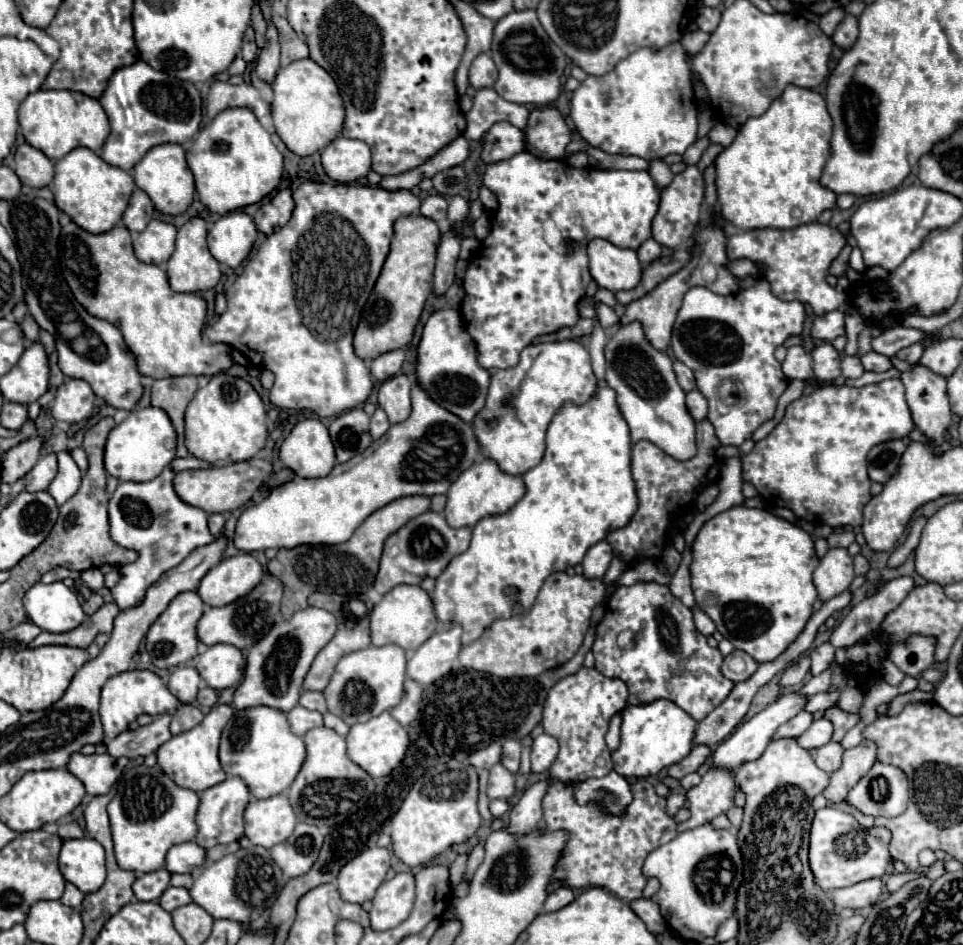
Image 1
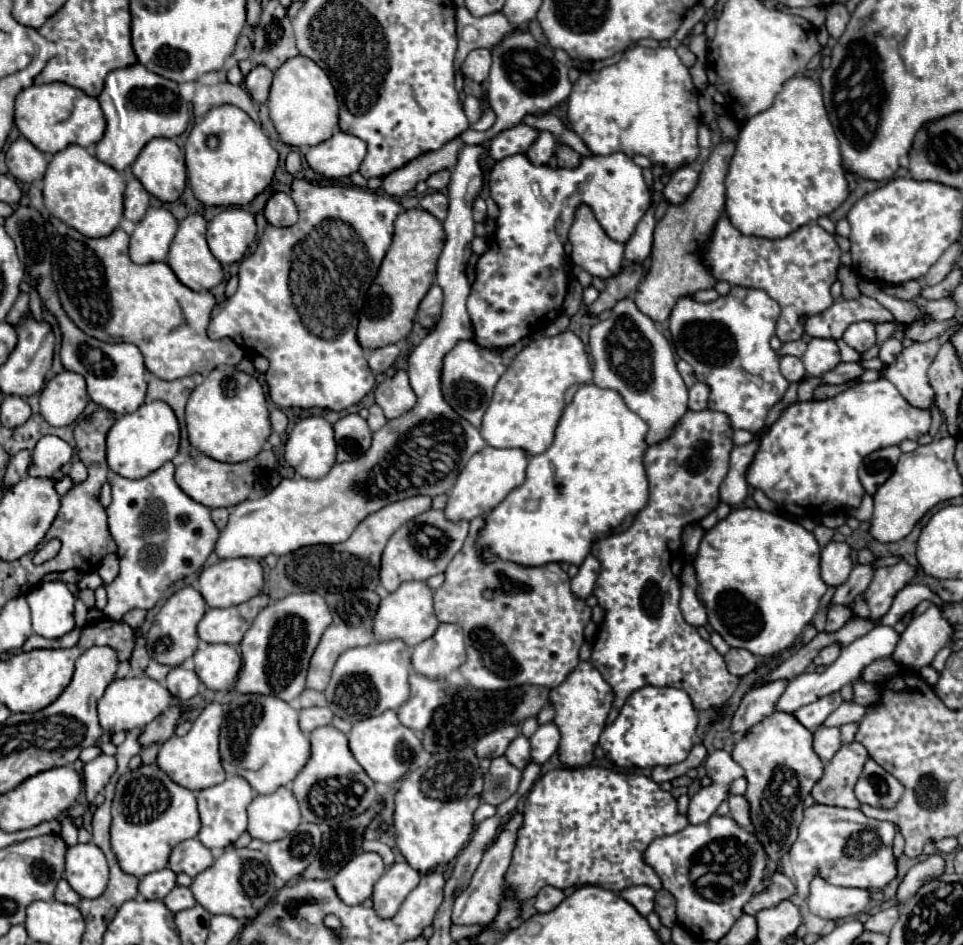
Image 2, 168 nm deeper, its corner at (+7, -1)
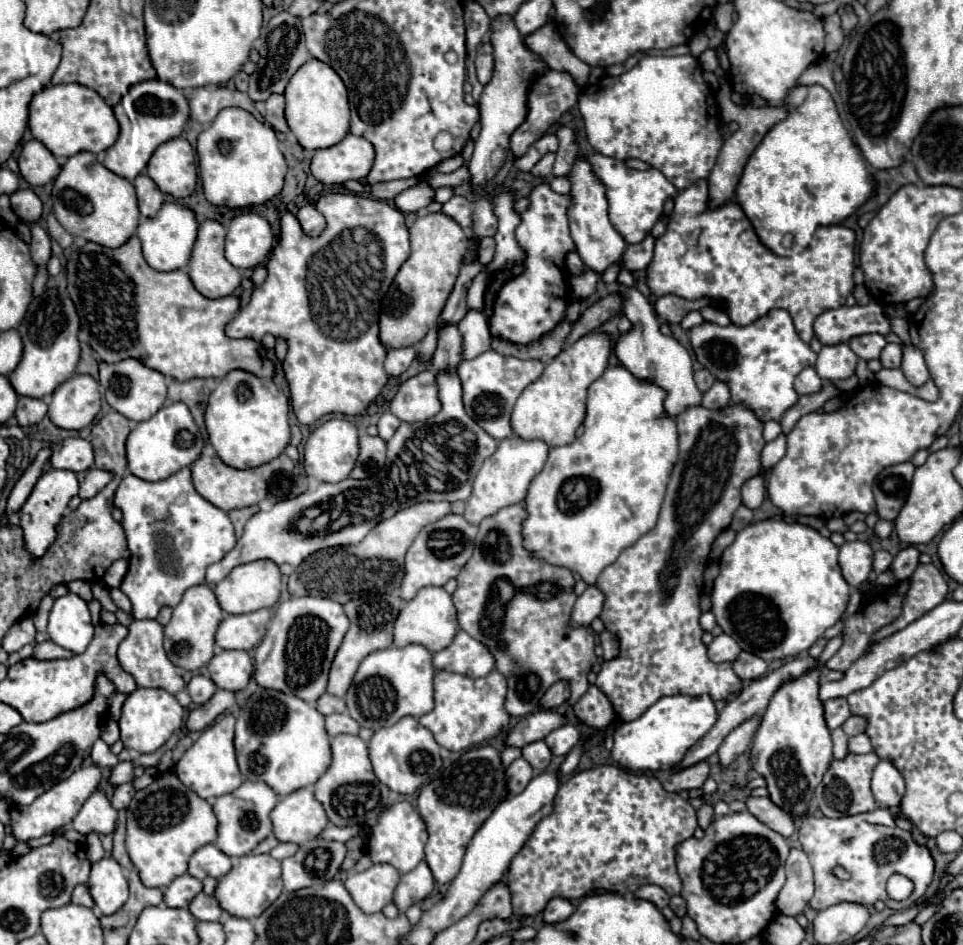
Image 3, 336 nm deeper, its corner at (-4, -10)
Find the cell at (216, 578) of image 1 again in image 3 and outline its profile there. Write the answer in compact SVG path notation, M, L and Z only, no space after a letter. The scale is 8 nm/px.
M269 559L239 565L221 583L215 585L215 597L221 609L235 615L251 613L263 607L273 607L279 601L279 595L281 595L281 571Z

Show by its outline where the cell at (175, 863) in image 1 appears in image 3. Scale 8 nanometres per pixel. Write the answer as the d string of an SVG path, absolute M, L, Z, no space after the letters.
M205 845L197 849L189 861L189 873L197 879L205 877L223 877L231 869L231 859L219 851L215 845Z

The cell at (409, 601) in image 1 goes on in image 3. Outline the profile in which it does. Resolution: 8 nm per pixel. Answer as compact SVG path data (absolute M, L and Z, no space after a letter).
M423 587L417 593L417 597L411 599L407 607L399 613L393 635L395 635L395 647L421 643L431 653L435 653L449 647L457 631L459 631L459 625L455 619L455 605L451 601L451 595L443 587Z

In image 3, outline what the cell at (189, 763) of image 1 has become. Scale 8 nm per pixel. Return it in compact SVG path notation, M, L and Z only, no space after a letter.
M231 713L221 715L211 727L207 727L201 733L201 737L185 751L185 755L175 765L175 775L179 777L179 781L207 801L213 801L219 795L231 793L243 783L243 775L235 759L233 727L235 727L235 717Z

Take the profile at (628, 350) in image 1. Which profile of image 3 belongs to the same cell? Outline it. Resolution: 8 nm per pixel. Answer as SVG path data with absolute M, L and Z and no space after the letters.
M619 285L617 293L623 297L623 313L633 323L633 329L629 333L621 335L619 341L615 343L615 355L617 355L619 363L623 367L627 367L635 377L655 381L659 387L663 387L667 391L665 411L671 417L675 417L677 413L681 413L689 405L699 405L703 395L693 381L693 363L691 363L687 349L679 341L675 341L673 337L665 337L659 331L655 309L635 287Z

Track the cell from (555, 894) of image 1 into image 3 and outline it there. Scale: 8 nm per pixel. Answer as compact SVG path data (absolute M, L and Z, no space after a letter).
M555 897L547 903L545 911L543 911L543 921L545 923L559 923L563 919L567 919L573 913L573 905L567 899Z

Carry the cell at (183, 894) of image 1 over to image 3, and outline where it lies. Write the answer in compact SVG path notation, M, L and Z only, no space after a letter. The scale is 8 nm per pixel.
M199 893L199 895L191 901L189 911L191 911L199 921L219 921L221 915L223 915L223 909L221 909L219 901L217 901L213 895L205 895L205 893Z

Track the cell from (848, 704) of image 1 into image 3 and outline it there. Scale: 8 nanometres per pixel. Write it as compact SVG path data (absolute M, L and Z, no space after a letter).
M839 727L839 729L835 729L833 733L833 757L835 759L843 759L849 751L847 751L847 741L849 741L849 737L847 737L847 733Z

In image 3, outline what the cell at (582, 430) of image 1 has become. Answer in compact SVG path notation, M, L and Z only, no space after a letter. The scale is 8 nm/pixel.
M611 365L605 369L605 373L595 379L589 387L589 397L587 397L587 417L585 417L585 431L581 437L577 437L573 443L569 445L561 445L561 447L551 447L549 451L549 459L545 463L545 469L531 481L531 487L529 487L529 493L525 497L525 509L529 513L529 517L523 521L523 537L525 537L525 547L537 555L539 559L545 559L547 563L553 563L553 565L561 565L561 567L569 567L571 571L577 571L583 581L587 585L595 585L599 573L603 571L603 567L611 565L619 553L627 547L631 547L641 535L645 535L649 529L655 527L657 523L657 515L659 515L659 509L661 509L661 503L663 503L663 495L665 495L665 489L667 489L667 483L669 483L669 477L671 477L671 471L673 471L673 465L677 461L677 455L679 455L679 433L677 433L677 423L675 423L675 417L667 415L665 407L663 407L663 401L665 401L667 393L655 385L653 381L643 381L643 379L637 379L631 371L627 371L623 365Z

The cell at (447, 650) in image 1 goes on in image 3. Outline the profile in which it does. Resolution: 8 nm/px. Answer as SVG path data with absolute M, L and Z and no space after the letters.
M459 631L449 647L433 655L433 665L467 677L483 677L495 669L495 657L487 651L487 645L471 639L465 631Z

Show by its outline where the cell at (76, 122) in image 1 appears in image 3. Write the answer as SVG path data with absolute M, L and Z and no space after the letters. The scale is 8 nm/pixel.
M79 83L47 85L39 91L29 107L29 129L55 157L73 157L79 151L101 153L109 149L119 135L119 123L113 109L97 91Z

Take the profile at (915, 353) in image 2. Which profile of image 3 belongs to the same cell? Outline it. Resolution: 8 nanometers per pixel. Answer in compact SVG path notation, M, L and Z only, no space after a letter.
M903 345L901 371L909 379L909 383L915 387L921 387L929 379L929 371L927 371L923 353L915 345Z

